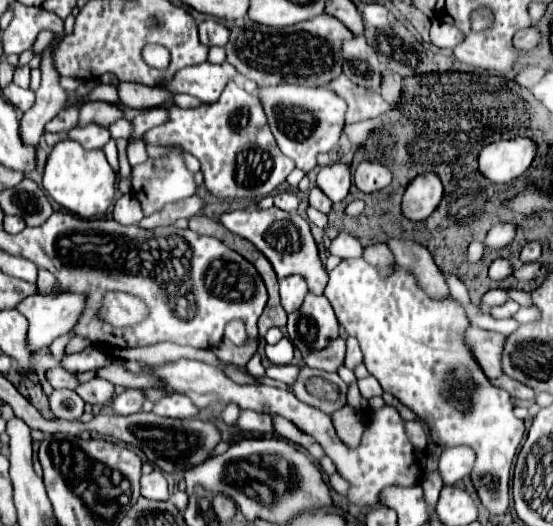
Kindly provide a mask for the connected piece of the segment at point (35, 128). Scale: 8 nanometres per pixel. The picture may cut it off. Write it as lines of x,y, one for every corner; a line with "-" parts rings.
54,46
44,48
40,70
42,82
36,90
36,102
20,116
20,138
26,146
38,144
40,136
44,134
44,126
66,104
66,90
60,86
60,74
54,66

